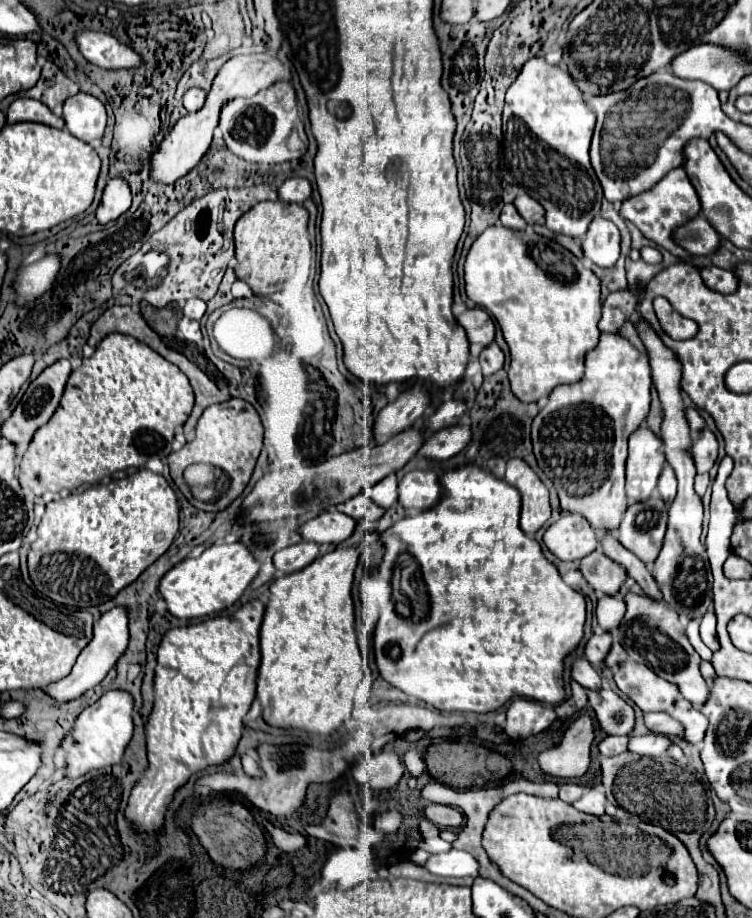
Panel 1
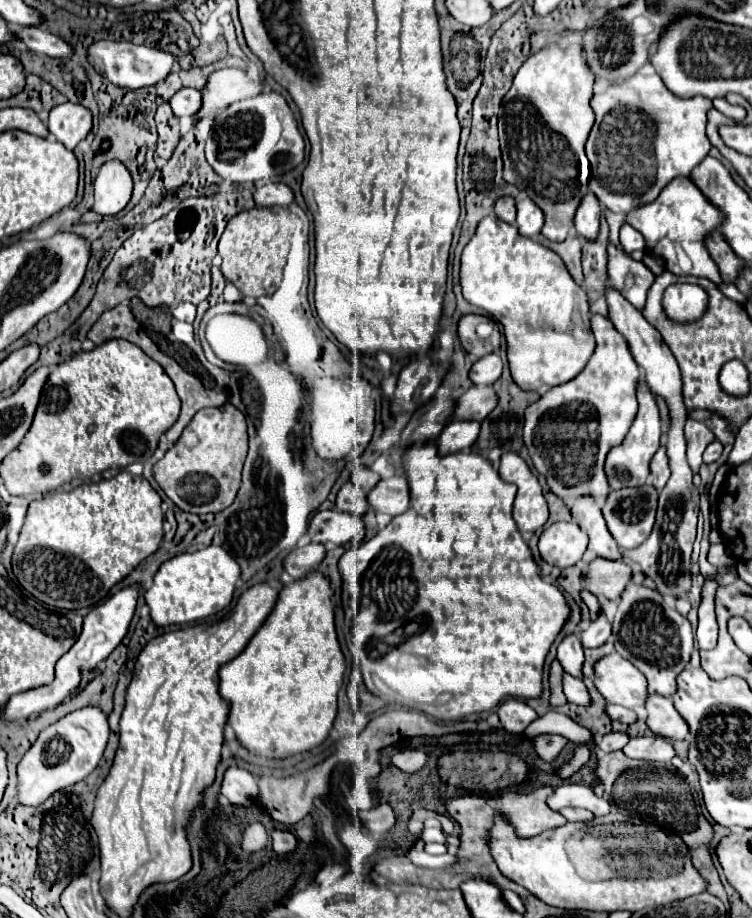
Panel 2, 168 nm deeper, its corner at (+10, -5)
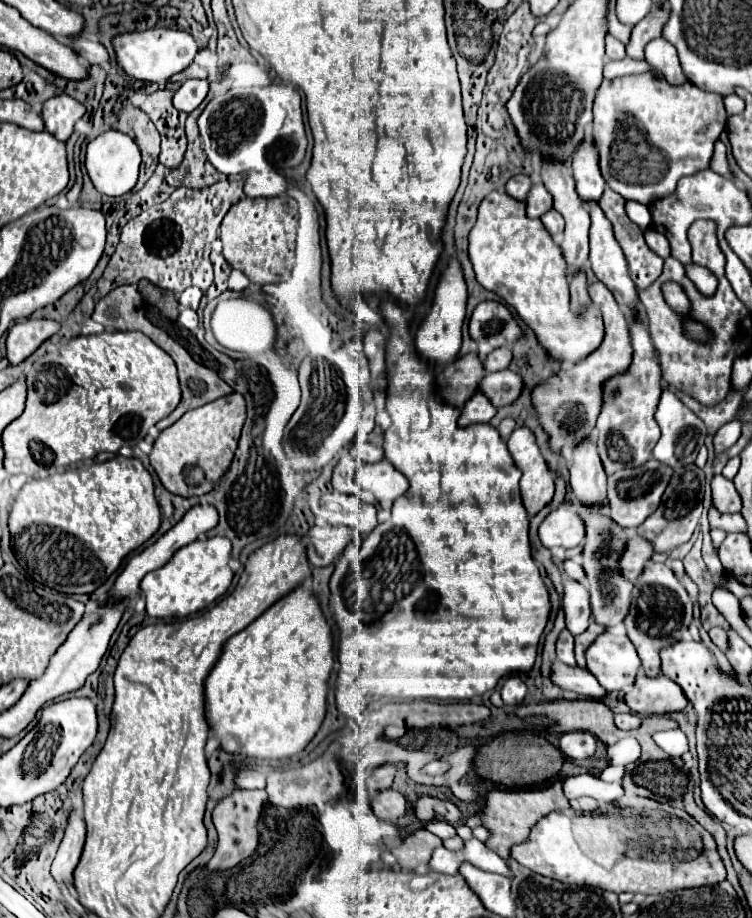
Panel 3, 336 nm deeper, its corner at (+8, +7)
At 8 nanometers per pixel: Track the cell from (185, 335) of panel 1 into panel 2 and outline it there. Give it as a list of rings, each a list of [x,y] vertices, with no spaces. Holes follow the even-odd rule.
[[[174,321],[172,323],[173,338],[187,346],[194,343],[194,329],[192,324],[181,321]]]

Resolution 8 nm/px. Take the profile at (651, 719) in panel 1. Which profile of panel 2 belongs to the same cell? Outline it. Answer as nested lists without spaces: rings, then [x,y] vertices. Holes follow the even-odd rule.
[[[608,705],[608,715],[620,723],[626,723],[626,725],[632,725],[638,721],[638,715],[630,709],[624,709],[624,707],[616,707],[616,705]]]

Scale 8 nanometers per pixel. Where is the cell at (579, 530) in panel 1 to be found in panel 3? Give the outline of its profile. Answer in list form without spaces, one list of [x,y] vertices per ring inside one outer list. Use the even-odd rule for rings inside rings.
[[[566,505],[554,509],[538,527],[538,535],[544,547],[576,547],[584,541],[582,519]]]

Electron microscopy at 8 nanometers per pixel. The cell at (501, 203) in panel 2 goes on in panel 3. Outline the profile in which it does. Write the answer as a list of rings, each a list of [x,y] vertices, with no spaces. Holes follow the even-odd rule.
[[[514,175],[508,183],[506,183],[506,191],[508,195],[512,195],[514,199],[524,201],[528,197],[528,191],[532,187],[532,181],[528,175]]]

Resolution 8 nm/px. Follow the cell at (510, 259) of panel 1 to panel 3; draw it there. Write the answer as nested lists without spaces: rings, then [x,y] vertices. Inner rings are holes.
[[[502,191],[490,193],[480,203],[478,221],[470,231],[468,253],[478,283],[502,297],[504,303],[512,305],[554,359],[576,363],[600,347],[604,339],[600,309],[588,307],[582,315],[570,311],[562,249],[552,241],[540,219],[530,219],[526,215],[524,201]]]

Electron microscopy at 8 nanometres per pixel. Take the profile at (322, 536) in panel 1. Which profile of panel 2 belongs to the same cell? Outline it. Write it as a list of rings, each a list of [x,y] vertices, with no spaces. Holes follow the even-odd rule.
[[[318,511],[308,523],[308,537],[312,543],[342,545],[364,539],[364,523],[356,515],[340,511]]]

